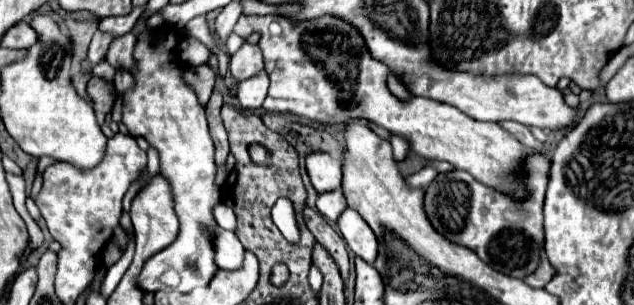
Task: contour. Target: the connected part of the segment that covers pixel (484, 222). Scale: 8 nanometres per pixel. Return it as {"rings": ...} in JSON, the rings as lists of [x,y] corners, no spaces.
{"rings":[[[535,151],[525,158],[519,179],[529,188],[530,195],[524,201],[475,181],[467,171],[453,169],[439,173],[435,181],[425,187],[423,209],[437,233],[475,251],[479,259],[483,259],[493,269],[525,279],[539,267],[541,261],[541,249],[545,241],[543,205],[550,167],[551,159],[543,151]]]}

